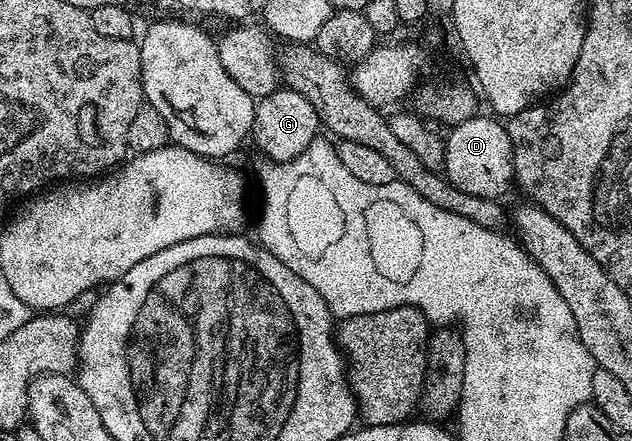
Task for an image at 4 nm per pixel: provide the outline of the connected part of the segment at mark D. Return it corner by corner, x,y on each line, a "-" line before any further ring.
478,115
467,119
463,123
452,126
445,137
445,160
443,162
443,175
459,191
467,195
479,195
480,197
504,198
509,185
514,184
513,175
513,148
509,138
509,130
496,116

